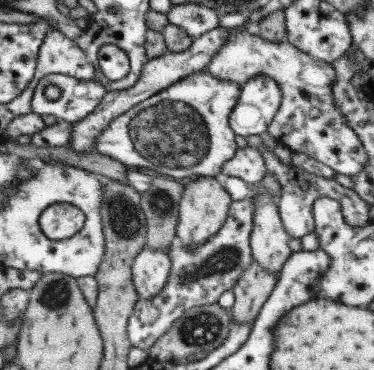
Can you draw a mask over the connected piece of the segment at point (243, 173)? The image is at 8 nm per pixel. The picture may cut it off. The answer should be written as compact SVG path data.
M246 146L246 148L238 148L234 156L226 160L226 164L220 166L218 178L236 176L242 182L246 182L248 186L254 186L254 184L260 184L264 172L266 172L266 164L264 164L260 150Z

